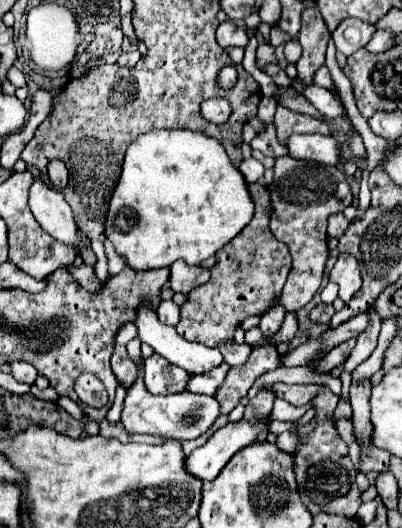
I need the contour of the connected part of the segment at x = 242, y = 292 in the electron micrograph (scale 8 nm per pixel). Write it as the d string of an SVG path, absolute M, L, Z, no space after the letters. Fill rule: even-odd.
M251 183L251 195L255 199L255 215L251 223L215 255L217 263L209 269L211 279L193 289L187 295L187 301L181 305L177 333L187 341L197 341L209 347L231 341L243 319L263 315L281 295L291 269L291 255L287 245L277 241L269 229L271 197L267 187L261 183Z

